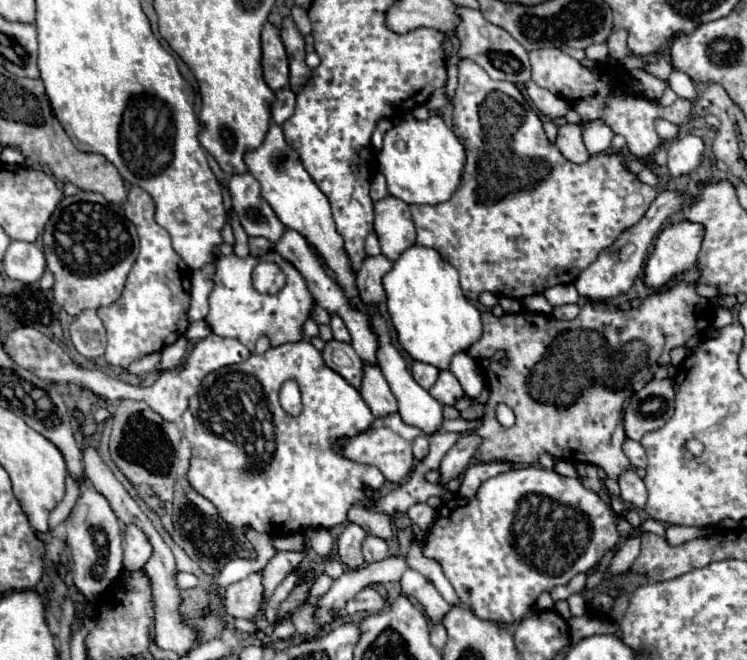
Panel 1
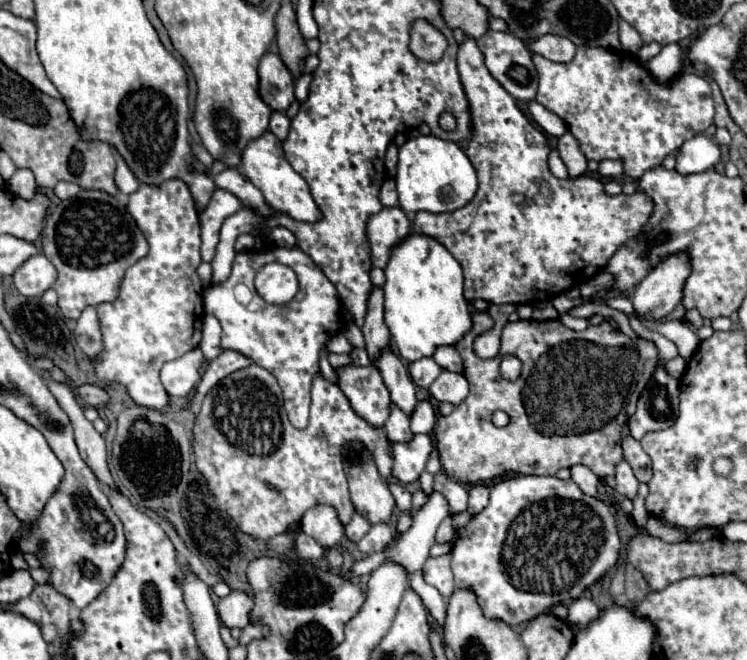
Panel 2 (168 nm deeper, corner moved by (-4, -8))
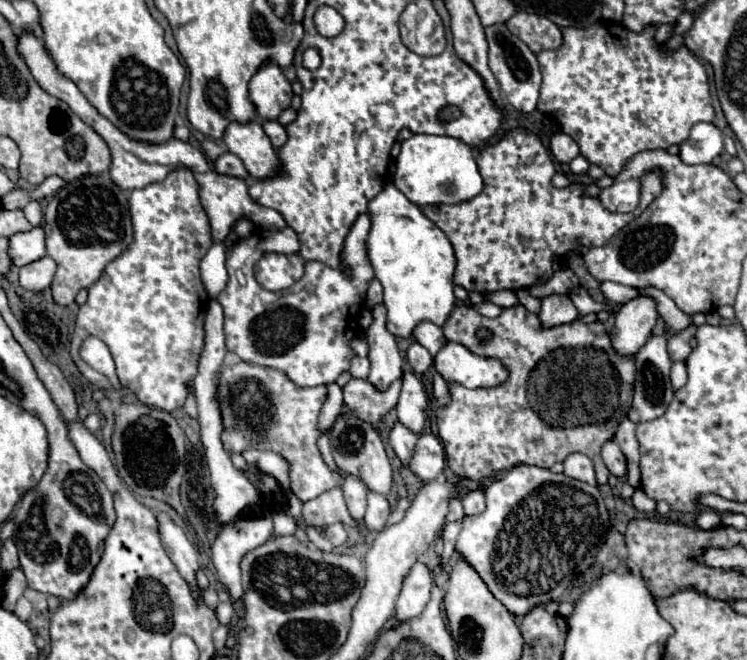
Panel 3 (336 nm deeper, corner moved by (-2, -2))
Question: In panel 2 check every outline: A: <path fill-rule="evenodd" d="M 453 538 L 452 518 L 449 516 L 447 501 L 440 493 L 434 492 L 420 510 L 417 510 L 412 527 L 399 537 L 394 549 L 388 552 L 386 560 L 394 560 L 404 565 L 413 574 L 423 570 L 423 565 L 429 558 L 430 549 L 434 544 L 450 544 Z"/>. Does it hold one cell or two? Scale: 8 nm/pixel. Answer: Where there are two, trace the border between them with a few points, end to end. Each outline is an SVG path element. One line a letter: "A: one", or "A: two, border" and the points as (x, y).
A: two, border (448, 516), (437, 525), (434, 536), (435, 543)

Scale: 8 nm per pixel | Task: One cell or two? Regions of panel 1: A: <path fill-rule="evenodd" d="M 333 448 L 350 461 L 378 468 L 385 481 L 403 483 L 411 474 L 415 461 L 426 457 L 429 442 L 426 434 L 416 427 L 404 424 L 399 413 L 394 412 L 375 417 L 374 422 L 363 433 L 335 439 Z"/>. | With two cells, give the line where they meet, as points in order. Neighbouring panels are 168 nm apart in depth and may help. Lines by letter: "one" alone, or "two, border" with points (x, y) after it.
A: two, border (422, 433), (412, 442), (412, 457), (414, 461)

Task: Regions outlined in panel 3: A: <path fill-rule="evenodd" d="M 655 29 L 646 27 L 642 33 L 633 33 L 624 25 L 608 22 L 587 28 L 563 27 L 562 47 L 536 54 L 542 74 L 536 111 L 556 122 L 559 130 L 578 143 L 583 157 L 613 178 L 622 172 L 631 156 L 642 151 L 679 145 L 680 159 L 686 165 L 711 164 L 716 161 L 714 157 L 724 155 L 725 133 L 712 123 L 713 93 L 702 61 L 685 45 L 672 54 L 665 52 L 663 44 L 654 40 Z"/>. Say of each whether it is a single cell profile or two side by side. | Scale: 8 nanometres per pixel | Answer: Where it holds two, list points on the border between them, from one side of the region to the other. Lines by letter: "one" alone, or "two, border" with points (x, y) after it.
A: two, border (711, 122), (698, 122), (679, 146)

